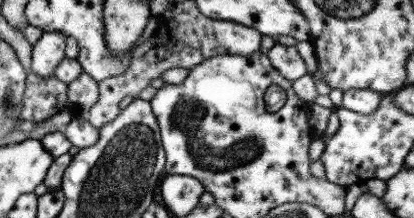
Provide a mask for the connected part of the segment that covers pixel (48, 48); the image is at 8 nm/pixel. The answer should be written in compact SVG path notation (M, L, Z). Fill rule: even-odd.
M44 32L32 46L32 72L42 77L53 77L56 66L65 59L65 35L61 32Z

